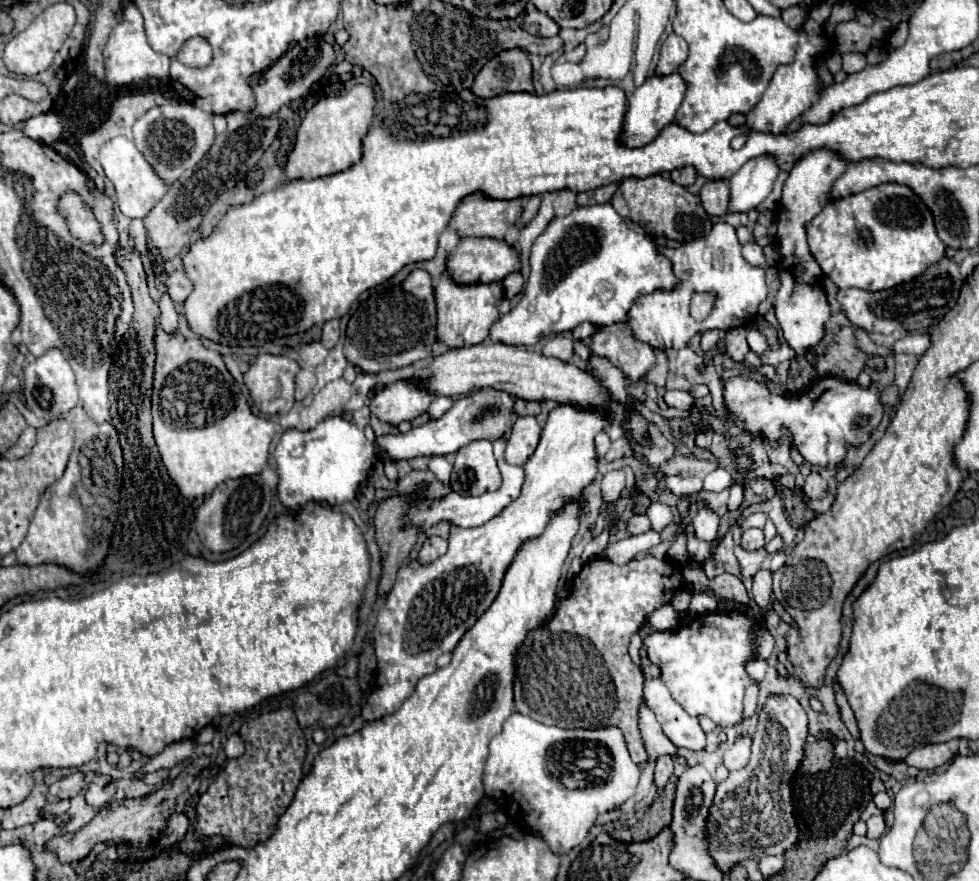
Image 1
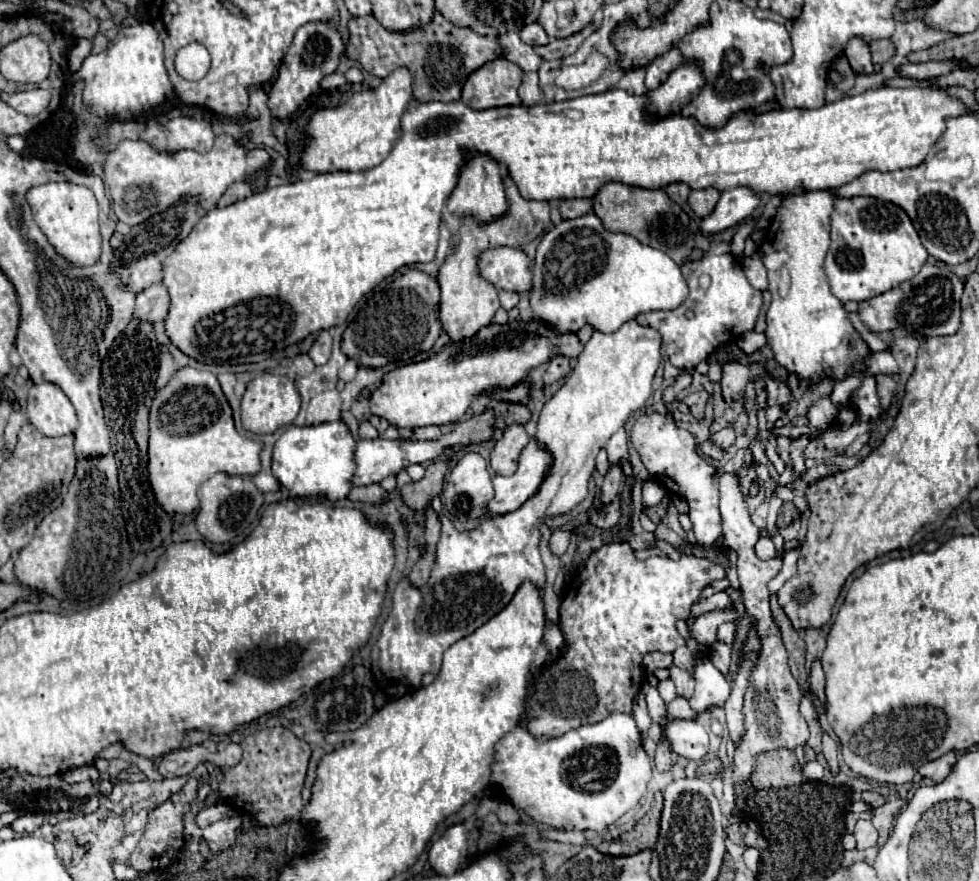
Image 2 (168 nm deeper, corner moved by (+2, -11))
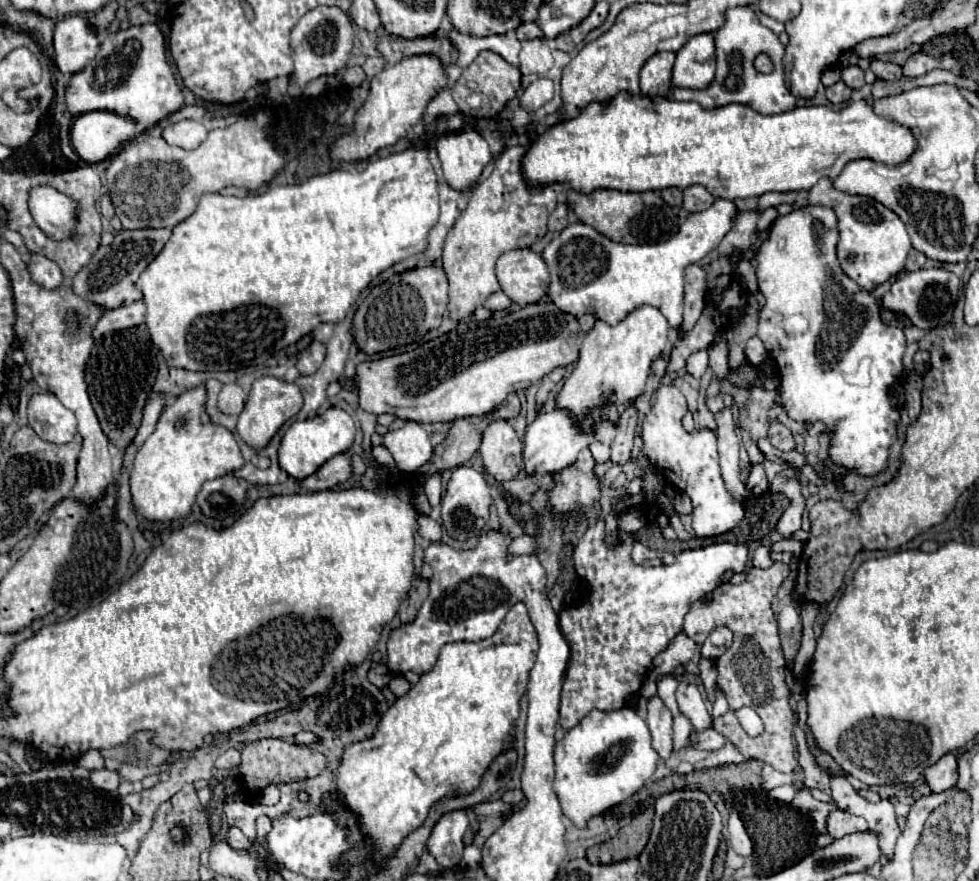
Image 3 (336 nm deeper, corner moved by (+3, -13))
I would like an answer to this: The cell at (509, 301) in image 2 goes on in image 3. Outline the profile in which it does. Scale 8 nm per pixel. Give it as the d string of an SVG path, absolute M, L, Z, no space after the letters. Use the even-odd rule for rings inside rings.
M496 291L496 293L492 293L492 295L484 301L484 307L490 309L490 311L500 311L500 309L508 309L510 303L512 303L512 301L506 297L504 291Z

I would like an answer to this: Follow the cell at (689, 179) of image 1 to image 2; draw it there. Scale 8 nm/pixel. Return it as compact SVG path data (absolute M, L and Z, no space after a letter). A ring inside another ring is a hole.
M671 183L671 185L667 185L665 187L665 193L675 201L675 203L685 203L687 201L687 197L689 197L689 185L685 185L685 183Z

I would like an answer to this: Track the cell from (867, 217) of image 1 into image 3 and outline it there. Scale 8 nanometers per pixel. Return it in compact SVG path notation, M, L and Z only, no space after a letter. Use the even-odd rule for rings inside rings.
M822 177L810 191L808 191L808 203L810 205L822 205L830 207L838 217L838 259L848 273L862 289L876 289L880 283L894 277L902 267L904 261L912 249L910 237L906 233L904 223L900 217L886 209L882 203L874 201L872 197L864 195L848 195L844 191L838 191L832 187L832 181L828 177Z

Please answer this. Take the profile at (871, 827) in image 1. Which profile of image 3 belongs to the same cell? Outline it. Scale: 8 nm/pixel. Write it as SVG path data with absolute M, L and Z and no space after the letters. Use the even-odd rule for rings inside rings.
M834 809L828 815L826 829L828 829L830 837L844 837L848 833L856 833L860 829L868 829L868 823L862 817L856 817L852 813L842 811L842 809Z

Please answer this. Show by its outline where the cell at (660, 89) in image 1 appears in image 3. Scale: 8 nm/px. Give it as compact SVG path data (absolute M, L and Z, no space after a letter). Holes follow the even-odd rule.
M714 33L694 35L682 45L680 51L676 51L672 85L686 89L704 89L712 83L714 67Z

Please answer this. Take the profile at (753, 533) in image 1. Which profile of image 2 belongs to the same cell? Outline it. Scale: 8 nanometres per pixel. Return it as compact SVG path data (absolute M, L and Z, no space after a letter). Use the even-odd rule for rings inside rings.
M769 535L759 537L759 541L755 545L755 553L757 553L759 559L771 559L771 557L775 557L775 545L773 545L773 541L771 541Z

